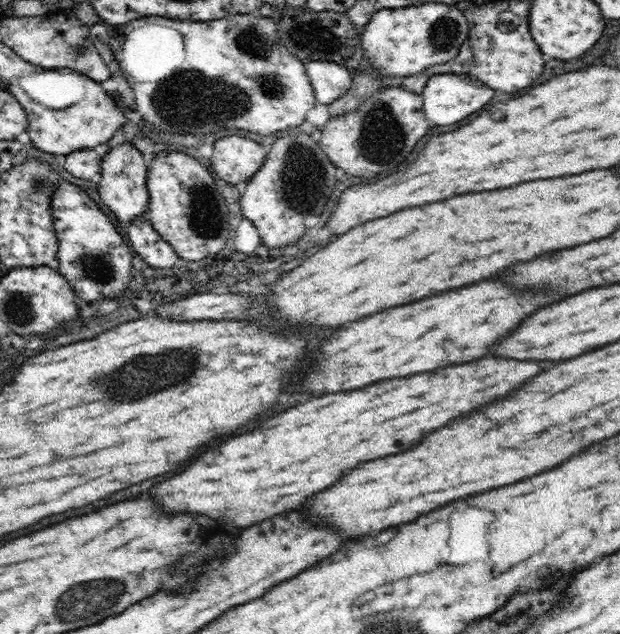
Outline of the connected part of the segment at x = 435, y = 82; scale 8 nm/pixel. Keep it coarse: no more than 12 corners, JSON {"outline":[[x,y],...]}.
{"outline":[[436,74],[426,118],[448,126],[478,112],[494,90],[466,75]]}

